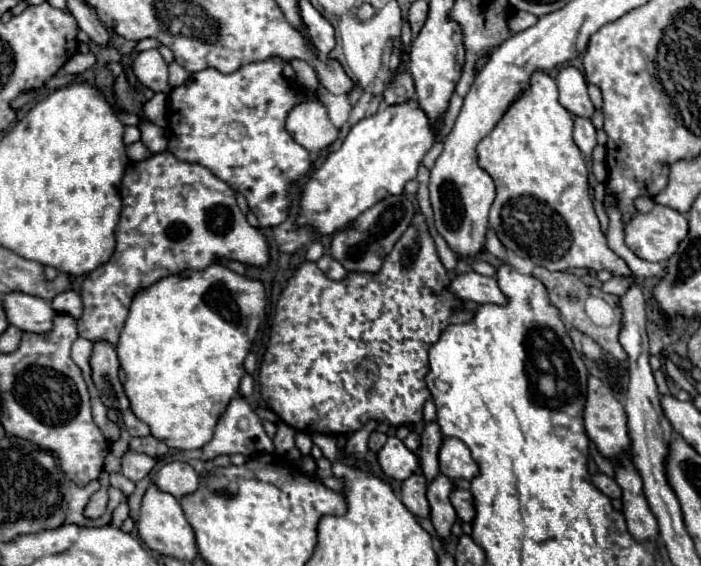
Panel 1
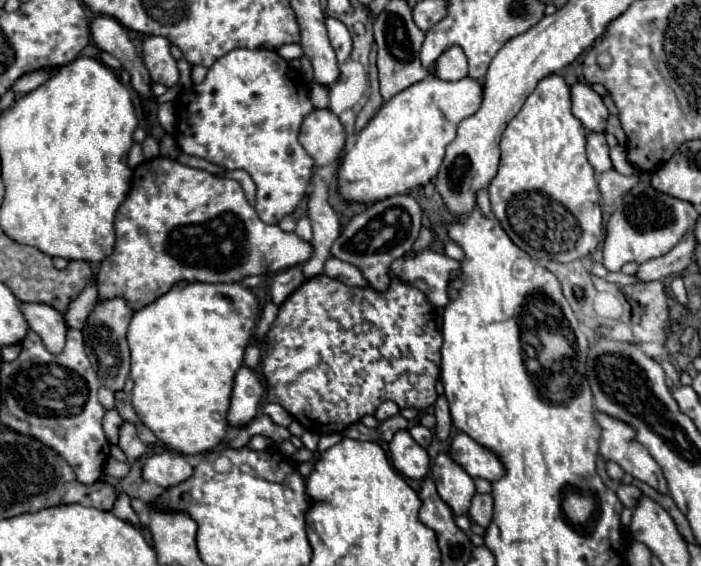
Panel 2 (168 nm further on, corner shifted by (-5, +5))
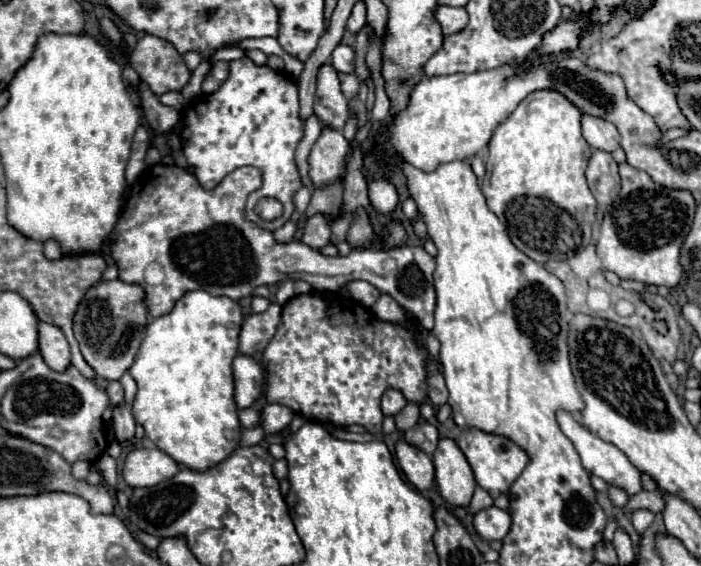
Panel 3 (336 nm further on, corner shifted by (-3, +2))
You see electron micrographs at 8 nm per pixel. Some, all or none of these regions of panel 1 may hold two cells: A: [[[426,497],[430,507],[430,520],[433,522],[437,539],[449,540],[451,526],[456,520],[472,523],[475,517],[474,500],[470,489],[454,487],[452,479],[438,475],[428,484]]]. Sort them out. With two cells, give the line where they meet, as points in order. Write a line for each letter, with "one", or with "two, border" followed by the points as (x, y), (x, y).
A: two, border (454, 487), (449, 492), (448, 497), (458, 519)

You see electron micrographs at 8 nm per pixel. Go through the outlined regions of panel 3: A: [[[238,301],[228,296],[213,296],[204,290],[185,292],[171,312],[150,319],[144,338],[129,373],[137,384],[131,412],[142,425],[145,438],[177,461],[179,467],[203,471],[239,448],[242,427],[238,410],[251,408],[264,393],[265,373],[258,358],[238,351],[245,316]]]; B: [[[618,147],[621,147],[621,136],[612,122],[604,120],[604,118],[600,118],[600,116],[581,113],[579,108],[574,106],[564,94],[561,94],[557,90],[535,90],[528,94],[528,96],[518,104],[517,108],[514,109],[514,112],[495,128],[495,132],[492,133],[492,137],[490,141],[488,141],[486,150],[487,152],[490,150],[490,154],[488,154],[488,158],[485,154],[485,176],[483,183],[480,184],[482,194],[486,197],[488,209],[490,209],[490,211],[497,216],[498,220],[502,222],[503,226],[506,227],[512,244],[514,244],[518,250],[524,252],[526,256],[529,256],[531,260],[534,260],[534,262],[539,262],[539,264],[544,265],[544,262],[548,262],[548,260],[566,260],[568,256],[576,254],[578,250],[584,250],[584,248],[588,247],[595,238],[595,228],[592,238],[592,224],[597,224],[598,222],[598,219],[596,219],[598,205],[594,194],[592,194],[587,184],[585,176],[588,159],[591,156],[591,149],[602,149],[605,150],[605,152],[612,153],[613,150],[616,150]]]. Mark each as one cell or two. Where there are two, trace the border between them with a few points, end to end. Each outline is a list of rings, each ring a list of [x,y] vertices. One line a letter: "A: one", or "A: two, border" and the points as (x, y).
A: two, border (239, 353), (232, 363), (233, 400), (238, 409)
B: two, border (582, 113), (580, 117), (581, 135), (590, 149)

